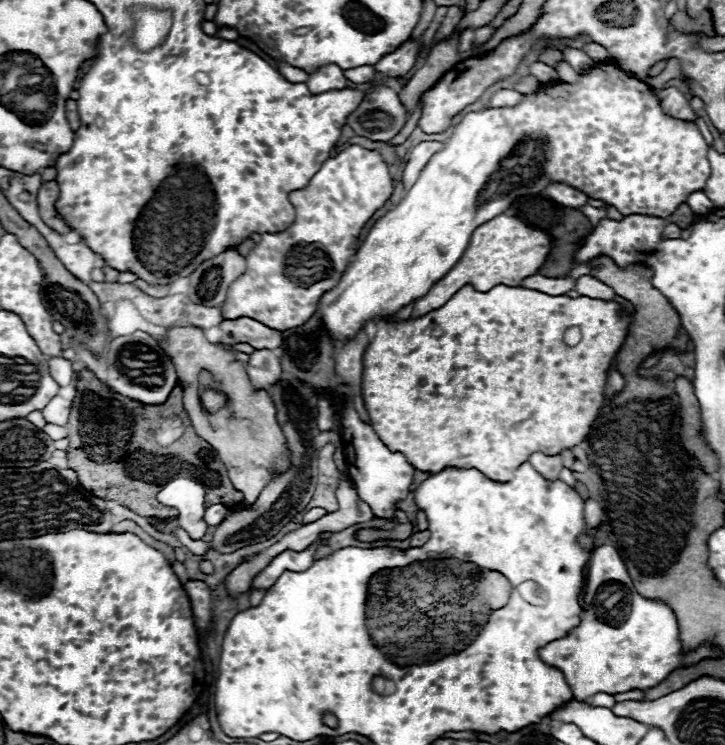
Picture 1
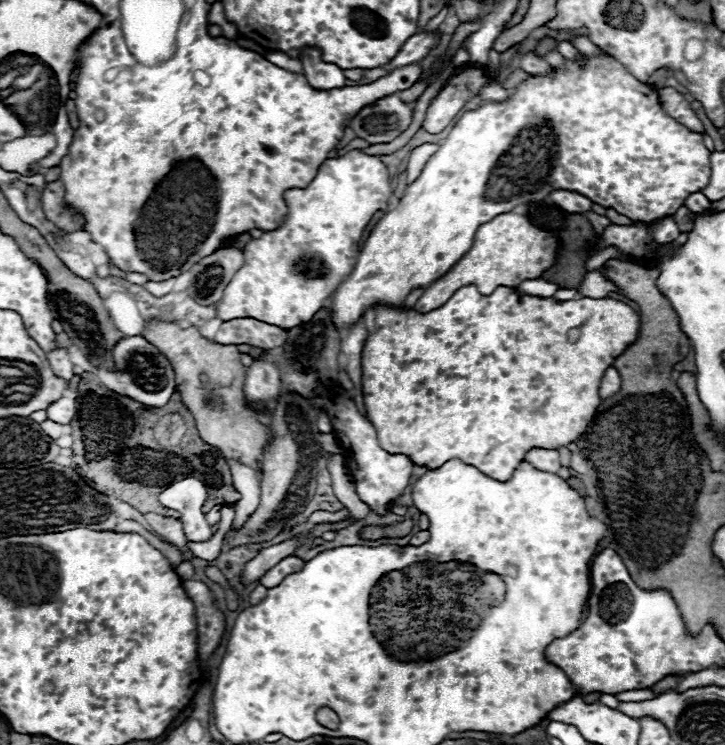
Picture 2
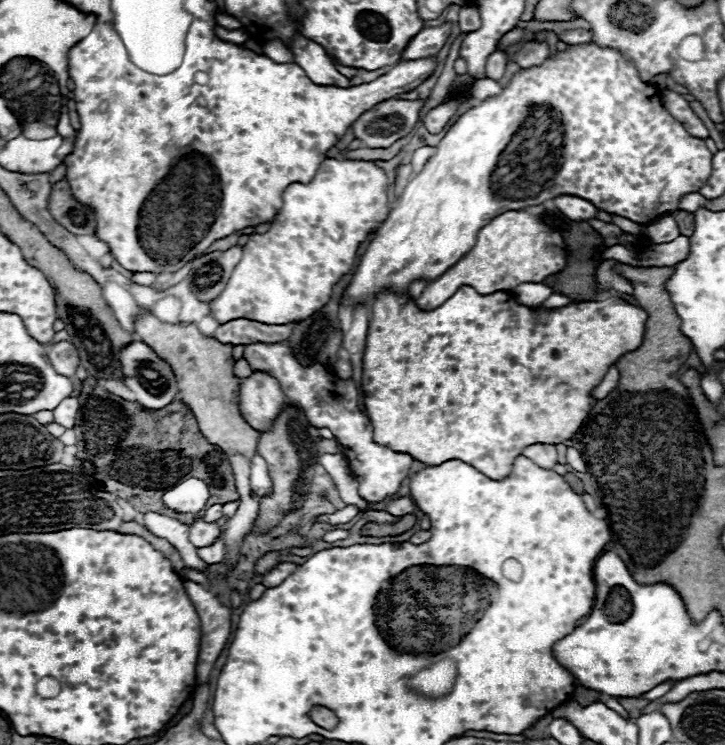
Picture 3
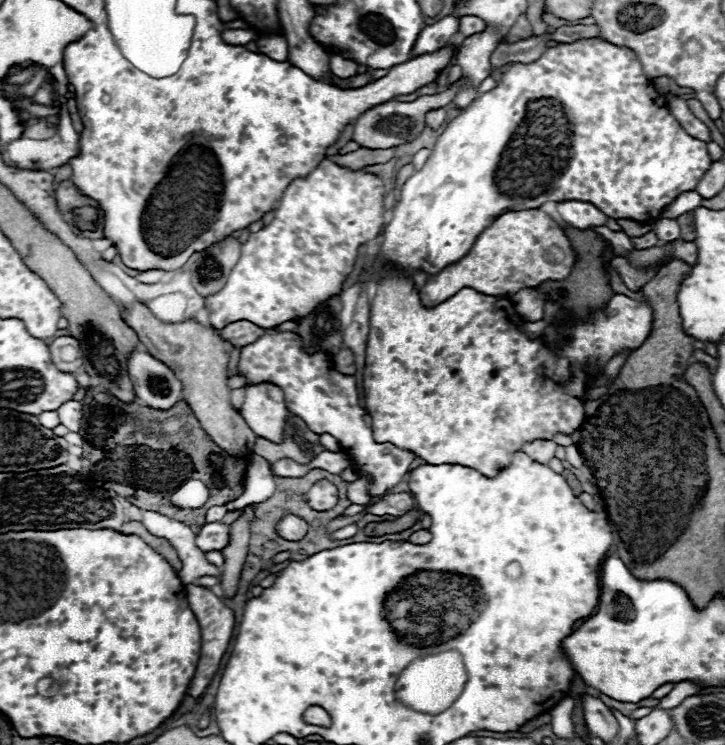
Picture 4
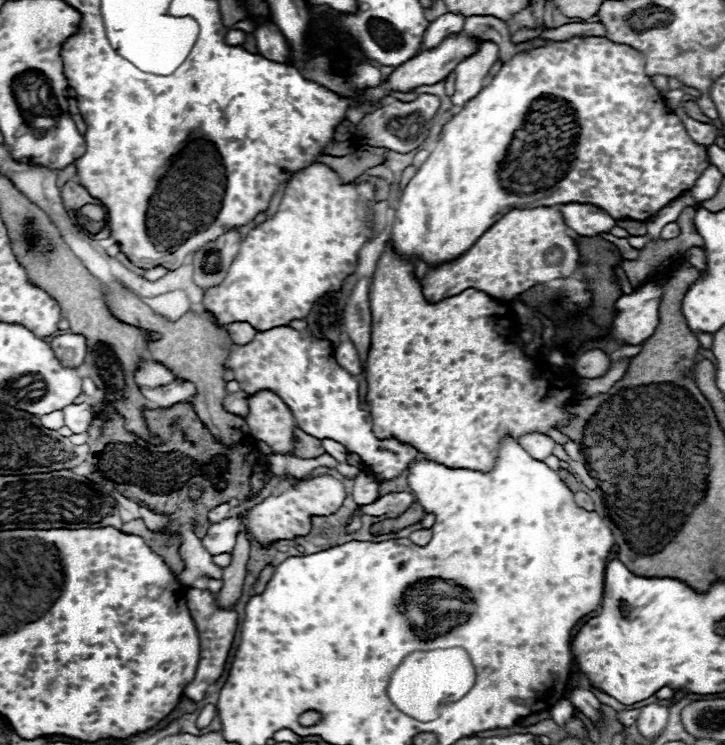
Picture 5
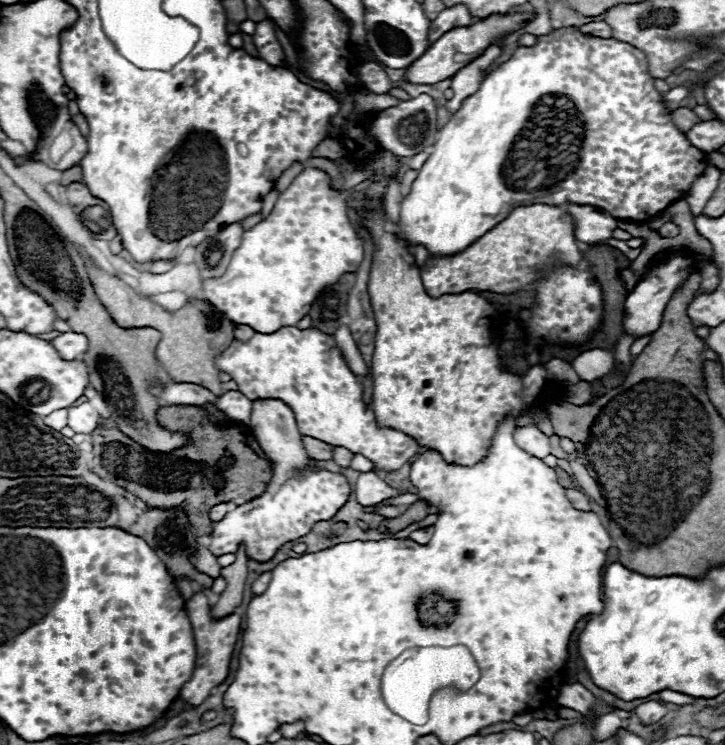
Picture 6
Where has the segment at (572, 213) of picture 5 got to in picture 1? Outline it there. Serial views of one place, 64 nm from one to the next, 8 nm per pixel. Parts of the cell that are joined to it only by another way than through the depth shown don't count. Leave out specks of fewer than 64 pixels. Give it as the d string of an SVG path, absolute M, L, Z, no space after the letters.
M552 182L546 186L544 194L548 194L554 202L558 204L564 204L564 206L570 206L570 208L580 208L586 204L588 196L568 184L562 184L562 182Z

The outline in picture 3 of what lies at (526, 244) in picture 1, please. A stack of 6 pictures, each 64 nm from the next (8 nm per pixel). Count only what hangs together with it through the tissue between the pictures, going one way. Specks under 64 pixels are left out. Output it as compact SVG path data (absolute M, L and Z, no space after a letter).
M510 210L510 212L496 216L494 220L490 220L490 224L480 228L474 248L460 262L456 262L452 268L448 268L440 278L428 282L426 290L416 300L416 306L420 310L434 310L440 304L444 304L460 286L474 286L480 294L494 294L498 290L514 290L522 282L542 282L544 276L550 276L550 274L562 270L564 264L566 264L566 252L564 252L562 236L556 230L552 230L550 226L546 226L538 216L532 216L528 212Z

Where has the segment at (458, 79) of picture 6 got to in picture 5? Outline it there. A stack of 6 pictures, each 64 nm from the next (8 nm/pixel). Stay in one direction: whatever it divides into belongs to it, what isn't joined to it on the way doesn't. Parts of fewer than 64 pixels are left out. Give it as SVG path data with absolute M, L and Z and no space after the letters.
M482 40L478 44L478 50L456 66L456 92L452 96L454 106L464 106L484 88L486 82L484 78L488 76L488 70L496 62L496 56L498 46L494 42Z

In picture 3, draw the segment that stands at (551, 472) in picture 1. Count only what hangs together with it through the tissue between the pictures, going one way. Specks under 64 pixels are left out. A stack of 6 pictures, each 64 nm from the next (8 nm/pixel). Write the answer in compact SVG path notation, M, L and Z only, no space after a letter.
M532 444L532 446L524 448L522 454L546 470L552 470L556 464L556 458L558 458L554 444Z

